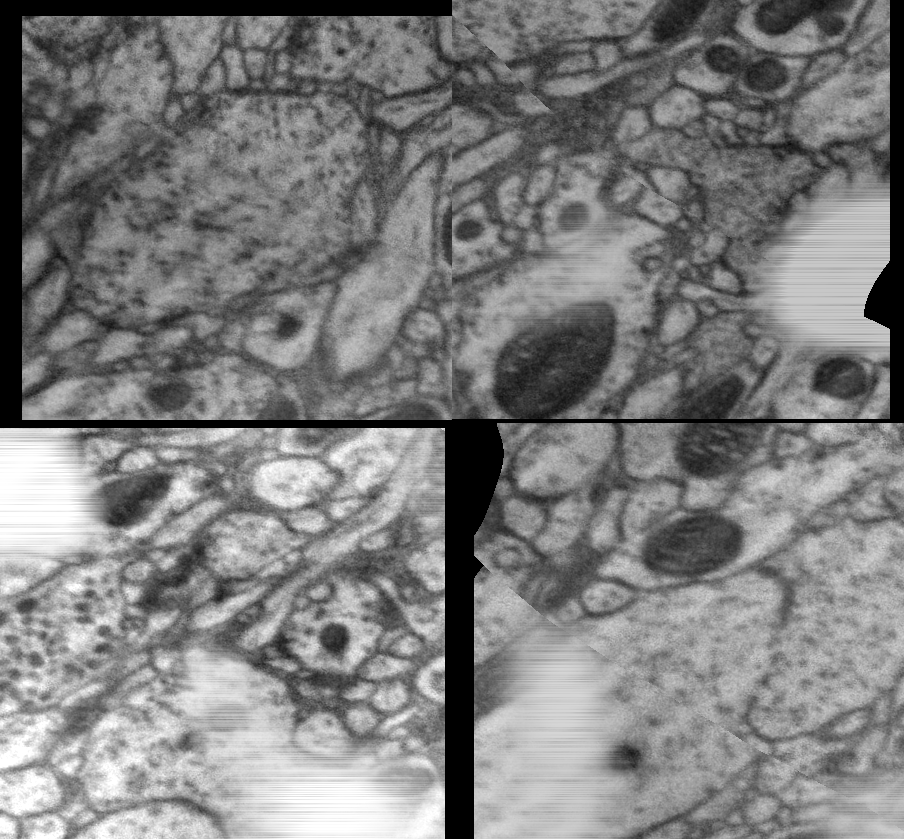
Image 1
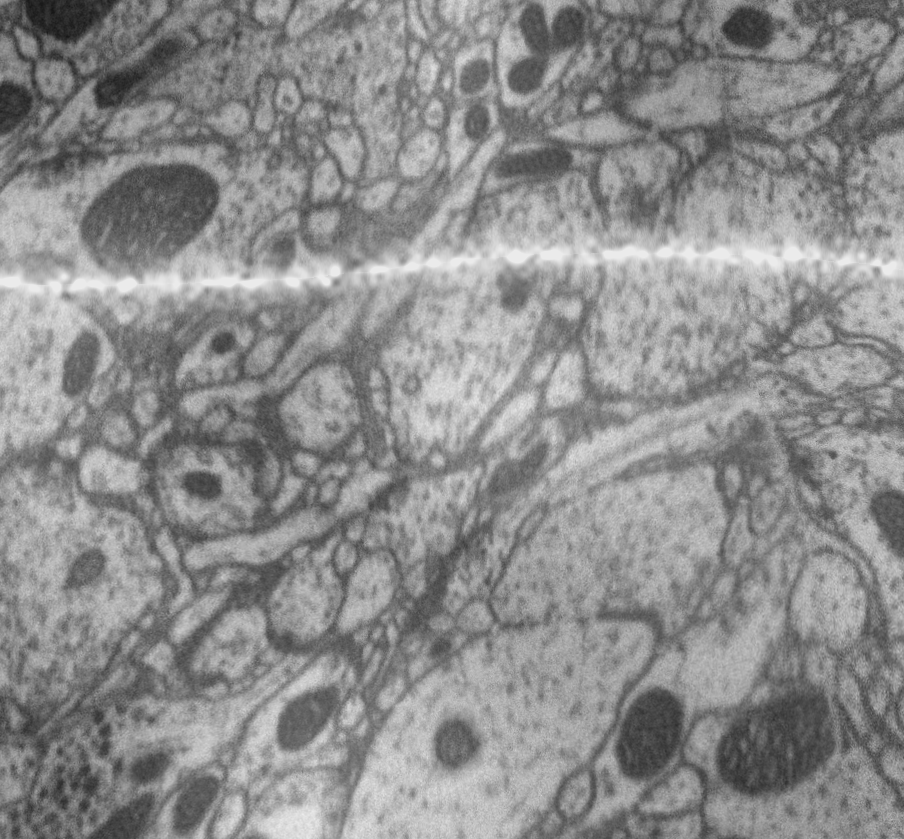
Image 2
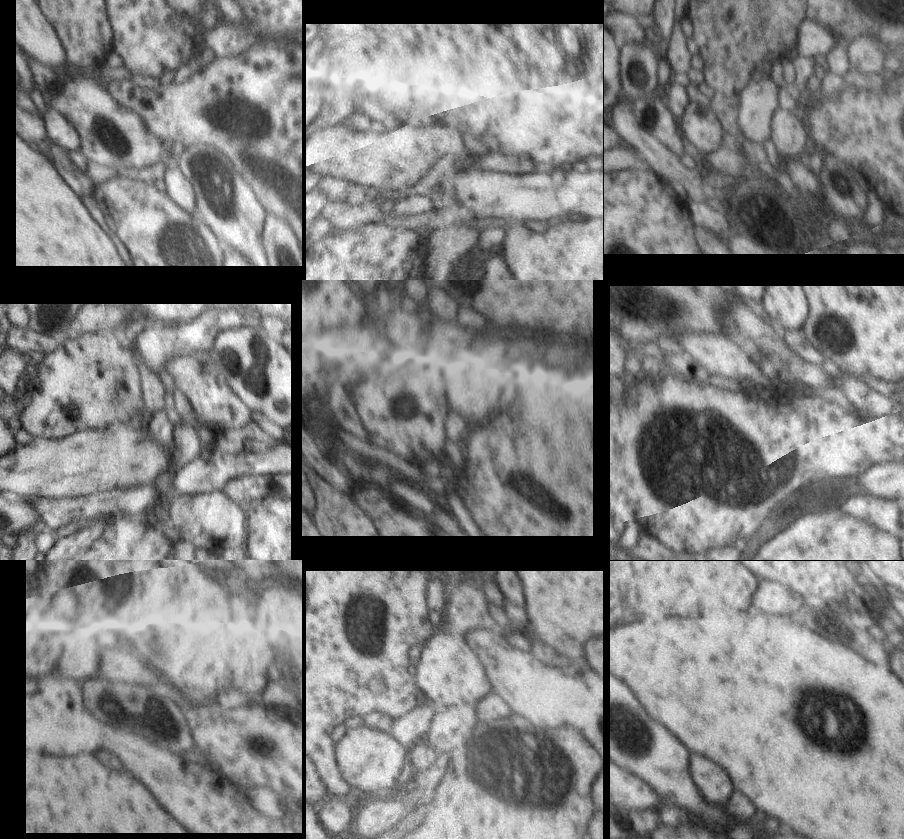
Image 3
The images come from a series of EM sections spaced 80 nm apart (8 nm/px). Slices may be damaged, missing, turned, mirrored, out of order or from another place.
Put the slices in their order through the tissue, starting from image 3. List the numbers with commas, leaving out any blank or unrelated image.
3, 2, 1

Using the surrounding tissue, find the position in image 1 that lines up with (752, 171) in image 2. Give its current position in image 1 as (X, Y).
(337, 201)

